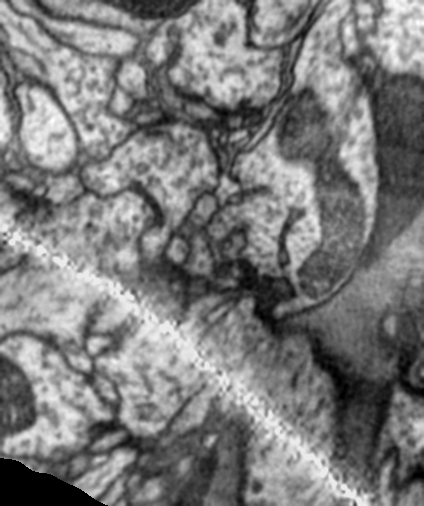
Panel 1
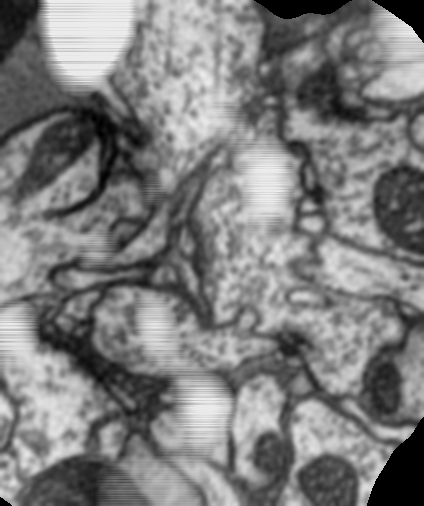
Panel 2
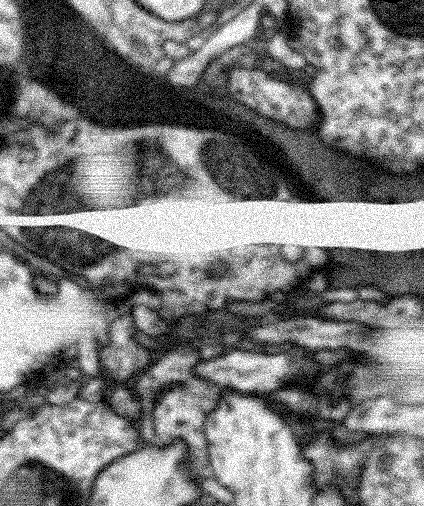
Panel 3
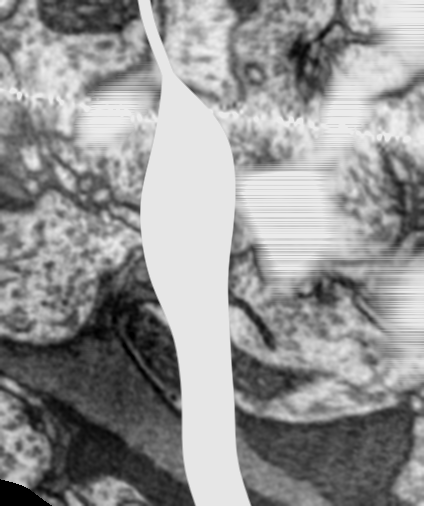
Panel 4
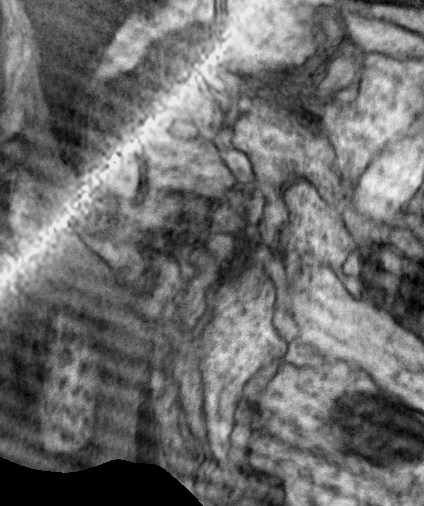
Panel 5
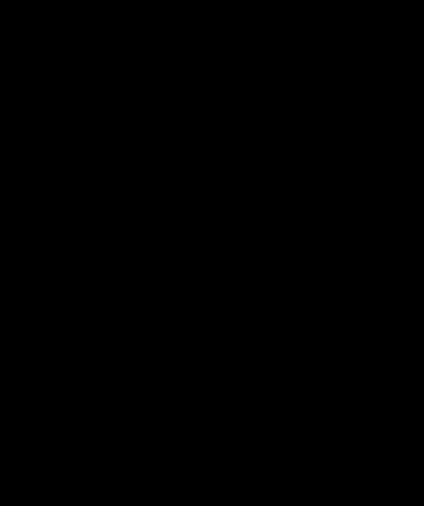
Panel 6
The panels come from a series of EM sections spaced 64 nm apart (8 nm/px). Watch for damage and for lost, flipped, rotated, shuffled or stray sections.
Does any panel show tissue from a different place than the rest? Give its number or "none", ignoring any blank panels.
none

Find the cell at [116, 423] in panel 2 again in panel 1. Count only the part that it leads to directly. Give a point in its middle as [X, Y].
[214, 65]

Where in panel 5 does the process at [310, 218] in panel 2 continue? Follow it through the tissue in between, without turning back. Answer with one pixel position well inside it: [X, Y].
[292, 264]

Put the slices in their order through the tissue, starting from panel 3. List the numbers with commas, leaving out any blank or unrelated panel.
3, 5, 1, 4, 2

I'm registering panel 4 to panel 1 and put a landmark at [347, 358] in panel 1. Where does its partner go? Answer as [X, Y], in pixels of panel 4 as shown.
[68, 349]

